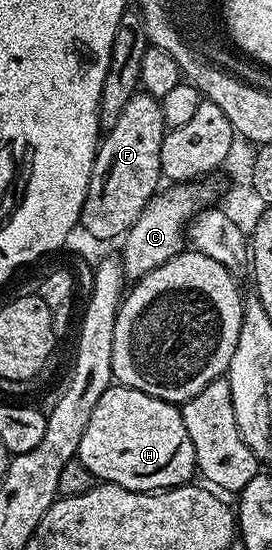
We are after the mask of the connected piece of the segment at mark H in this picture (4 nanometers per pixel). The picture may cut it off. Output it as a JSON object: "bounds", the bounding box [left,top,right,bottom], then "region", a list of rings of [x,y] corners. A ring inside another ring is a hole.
{"bounds":[77,384,197,492],"region":[[[120,384],[109,385],[103,392],[103,396],[99,396],[99,404],[95,404],[95,412],[91,412],[91,420],[87,420],[87,432],[83,432],[83,440],[79,440],[77,457],[80,458],[81,463],[92,472],[94,479],[111,486],[122,486],[128,490],[138,492],[160,492],[163,490],[171,490],[174,486],[186,485],[186,483],[192,479],[189,477],[195,474],[197,470],[195,444],[191,444],[191,436],[187,436],[187,424],[183,424],[183,416],[181,415],[180,409],[172,402],[164,402],[155,396],[147,396],[147,392],[139,392],[135,388],[122,386]]]}

